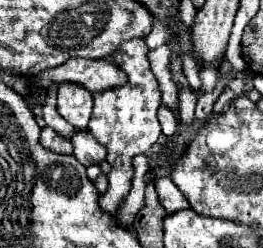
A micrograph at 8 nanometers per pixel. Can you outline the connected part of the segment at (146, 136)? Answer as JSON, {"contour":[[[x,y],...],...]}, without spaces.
{"contour":[[[142,37],[126,41],[120,49],[114,51],[112,59],[126,73],[128,81],[120,87],[106,89],[106,91],[92,95],[94,111],[92,111],[88,131],[108,149],[106,161],[112,165],[112,171],[108,173],[108,189],[104,195],[100,195],[98,203],[100,203],[100,209],[104,213],[108,213],[114,221],[118,221],[118,217],[116,217],[118,207],[122,205],[122,201],[126,199],[126,195],[132,187],[134,157],[146,155],[160,137],[160,123],[158,123],[156,113],[162,103],[162,97],[160,97],[162,93],[160,93],[160,85],[150,69],[146,55],[148,55],[148,47]]]}

